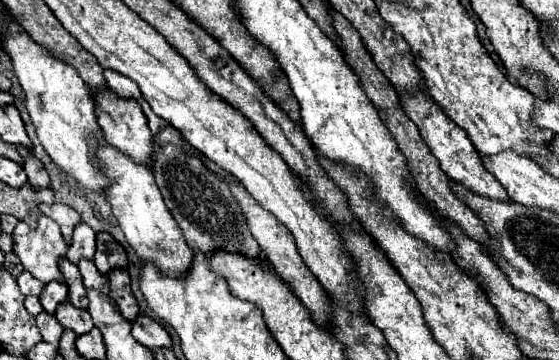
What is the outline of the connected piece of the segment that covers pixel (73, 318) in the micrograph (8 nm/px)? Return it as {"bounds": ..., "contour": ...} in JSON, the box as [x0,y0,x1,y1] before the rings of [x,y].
{"bounds":[56,302,94,334],"contour":[[[64,302],[64,304],[58,306],[56,318],[58,318],[58,322],[60,322],[64,328],[74,330],[76,334],[86,334],[86,332],[90,332],[90,330],[94,328],[88,310],[76,308],[76,306],[72,306],[70,302]]]}

